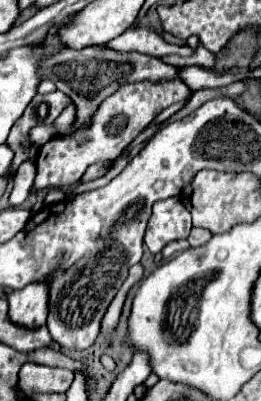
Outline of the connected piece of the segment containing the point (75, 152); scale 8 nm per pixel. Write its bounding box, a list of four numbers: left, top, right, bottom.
[32,82,192,192]

